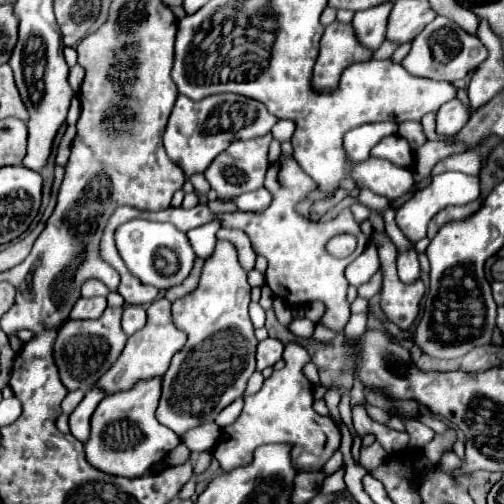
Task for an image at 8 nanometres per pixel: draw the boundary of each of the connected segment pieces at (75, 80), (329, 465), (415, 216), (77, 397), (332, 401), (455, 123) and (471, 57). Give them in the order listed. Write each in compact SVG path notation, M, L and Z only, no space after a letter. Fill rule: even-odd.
M74 65L74 67L70 67L70 87L74 89L74 93L78 95L78 89L80 89L80 83L82 83L82 79L84 79L84 69L80 67L80 65Z
M336 451L336 453L326 461L326 465L322 467L322 471L324 471L324 475L332 475L332 473L336 473L340 467L342 467L342 453Z
M451 171L440 173L432 179L430 187L416 191L404 205L402 205L396 213L395 221L398 227L402 229L402 233L410 239L410 241L418 241L422 237L426 237L426 227L428 221L444 207L448 205L464 205L470 203L472 199L476 199L480 195L480 179L472 177L472 175L464 175L464 173Z
M72 391L72 393L68 393L64 397L64 401L62 401L62 413L70 415L76 409L76 405L82 401L82 397L84 397L84 391Z
M328 387L328 395L324 395L324 401L330 409L330 417L338 423L340 421L340 413L338 413L338 403L340 403L340 393L338 387Z
M452 99L452 101L444 103L436 113L438 135L448 135L448 137L456 135L456 131L460 131L460 127L464 127L468 117L470 117L468 109L458 99Z
M436 17L432 23L428 23L422 33L412 41L410 53L404 57L402 67L416 77L424 79L436 79L436 81L458 81L470 75L484 59L488 57L486 47L480 39L468 35L462 31L456 23L452 23L446 17Z

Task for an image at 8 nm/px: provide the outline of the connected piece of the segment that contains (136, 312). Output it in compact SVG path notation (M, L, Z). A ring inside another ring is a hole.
M130 305L124 309L122 315L122 331L130 337L138 329L142 329L146 323L146 309L142 305Z

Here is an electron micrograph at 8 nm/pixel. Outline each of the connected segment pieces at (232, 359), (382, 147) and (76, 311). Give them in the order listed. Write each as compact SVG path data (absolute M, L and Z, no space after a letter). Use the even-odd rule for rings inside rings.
M216 241L214 253L204 261L196 291L172 305L174 323L188 335L188 341L164 373L156 419L178 437L192 427L214 421L224 407L242 397L246 381L256 369L254 353L258 341L248 315L250 285L246 275L244 267L240 267L236 247L228 241Z
M388 135L384 137L372 151L370 151L370 157L376 157L376 159L386 159L398 167L404 167L404 169L416 169L416 155L410 147L410 143L400 137L400 135Z
M106 297L78 299L68 319L96 319L104 313L104 309L106 309Z

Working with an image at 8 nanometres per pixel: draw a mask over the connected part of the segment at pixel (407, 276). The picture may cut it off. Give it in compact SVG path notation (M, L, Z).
M408 249L408 251L400 251L398 253L398 277L404 283L414 281L416 277L420 277L420 267L418 267L418 253L416 249Z

